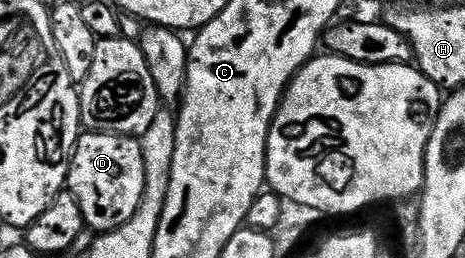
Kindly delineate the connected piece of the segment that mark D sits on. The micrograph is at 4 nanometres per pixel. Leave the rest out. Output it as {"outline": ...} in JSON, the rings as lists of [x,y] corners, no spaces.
{"outline":[[[82,131],[77,139],[77,149],[73,151],[73,161],[69,167],[68,191],[79,202],[83,210],[86,229],[94,233],[113,232],[119,226],[131,222],[135,210],[139,210],[139,202],[145,189],[145,167],[143,166],[143,150],[141,141],[135,136],[120,136],[110,132]]]}

